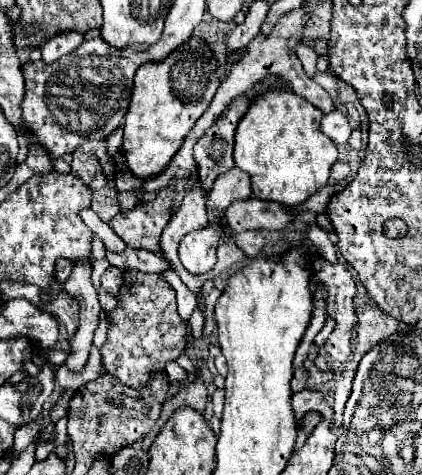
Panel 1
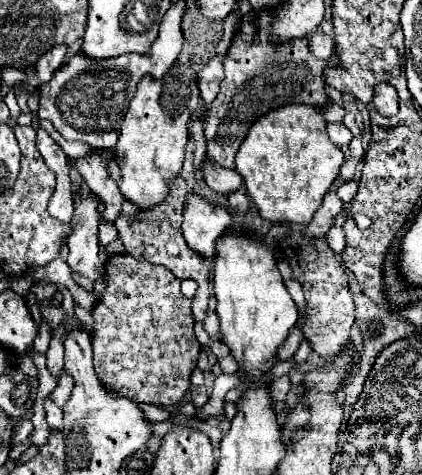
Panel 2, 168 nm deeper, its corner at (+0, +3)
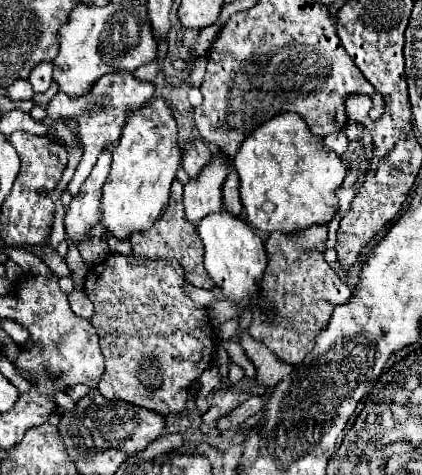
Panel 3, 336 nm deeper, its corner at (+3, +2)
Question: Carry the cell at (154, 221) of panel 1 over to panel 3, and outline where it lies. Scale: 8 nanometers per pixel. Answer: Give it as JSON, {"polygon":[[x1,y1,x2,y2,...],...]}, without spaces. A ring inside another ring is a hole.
{"polygon":[[173,180,171,184,171,200,169,206,165,210,165,214,153,224,153,228,149,228,147,232,137,232,131,236,131,246,133,246,133,256,139,258,151,258,151,260,177,260,183,264,185,268,185,276,187,280,197,286,197,288,205,288,205,290,213,290,215,284,213,280,209,280,209,274,203,268,203,244,197,232,189,232,189,224,185,224,185,212,183,212,183,184,179,180]]}

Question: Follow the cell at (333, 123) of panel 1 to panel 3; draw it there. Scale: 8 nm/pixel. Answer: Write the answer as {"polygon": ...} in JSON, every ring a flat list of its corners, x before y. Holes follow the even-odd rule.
{"polygon":[[333,132,323,138,323,144,329,150,333,150,337,156,343,156,347,150,347,136,345,136,345,132]]}

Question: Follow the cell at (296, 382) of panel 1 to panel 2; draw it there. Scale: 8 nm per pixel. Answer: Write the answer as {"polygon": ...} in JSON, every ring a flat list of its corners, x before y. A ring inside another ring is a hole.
{"polygon":[[288,375,274,379,274,383,272,383,272,399,284,401,286,395,288,395,288,391,290,391,290,387,292,387,292,381,290,381]]}

